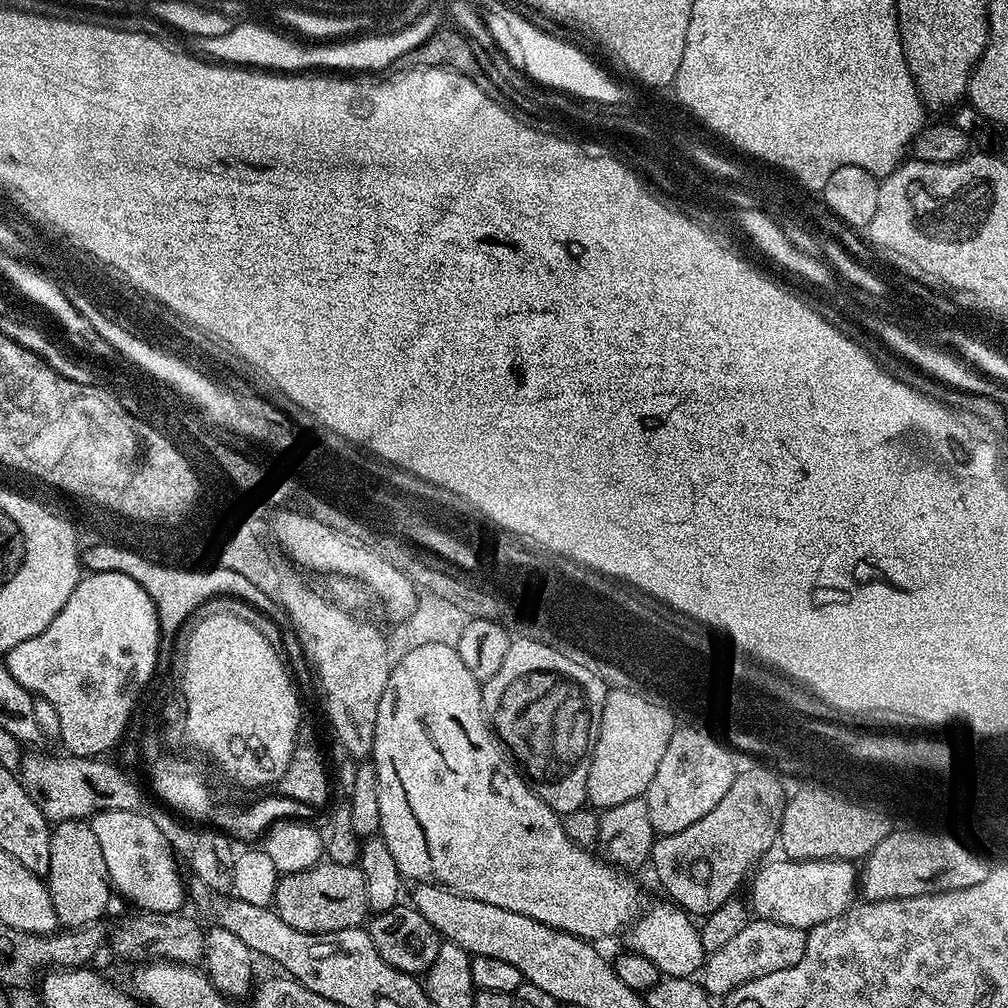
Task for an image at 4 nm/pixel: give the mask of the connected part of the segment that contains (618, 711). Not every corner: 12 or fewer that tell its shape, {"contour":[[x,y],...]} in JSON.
{"contour":[[609,691],[586,778],[593,809],[641,799],[678,721]]}

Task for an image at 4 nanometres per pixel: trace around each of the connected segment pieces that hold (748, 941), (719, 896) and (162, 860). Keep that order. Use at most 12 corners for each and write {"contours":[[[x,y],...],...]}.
{"contours":[[[749,919],[707,953],[712,998],[786,970],[802,958],[805,929]],[[771,767],[737,771],[710,814],[652,841],[665,897],[693,917],[737,895],[779,825]],[[96,810],[111,887],[176,914],[184,884],[157,821]]]}

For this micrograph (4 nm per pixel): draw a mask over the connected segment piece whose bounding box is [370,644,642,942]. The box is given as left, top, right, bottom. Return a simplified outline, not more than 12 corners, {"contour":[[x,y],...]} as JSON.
{"contour":[[455,647],[392,665],[401,877],[589,942],[641,915],[514,767]]}

